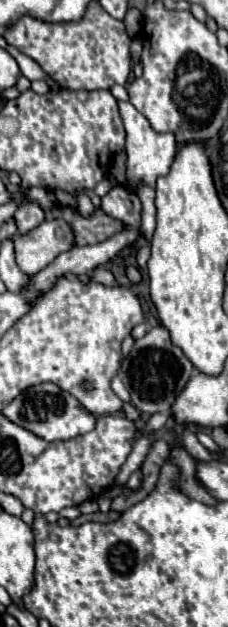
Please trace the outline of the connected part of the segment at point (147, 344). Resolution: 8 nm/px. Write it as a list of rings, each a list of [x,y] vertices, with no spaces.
[[[154,326],[146,332],[144,338],[136,340],[120,368],[120,378],[132,396],[132,404],[146,414],[166,414],[192,374],[194,366],[190,364],[190,360],[186,360],[184,352],[178,346],[170,344],[170,334],[164,326]]]

